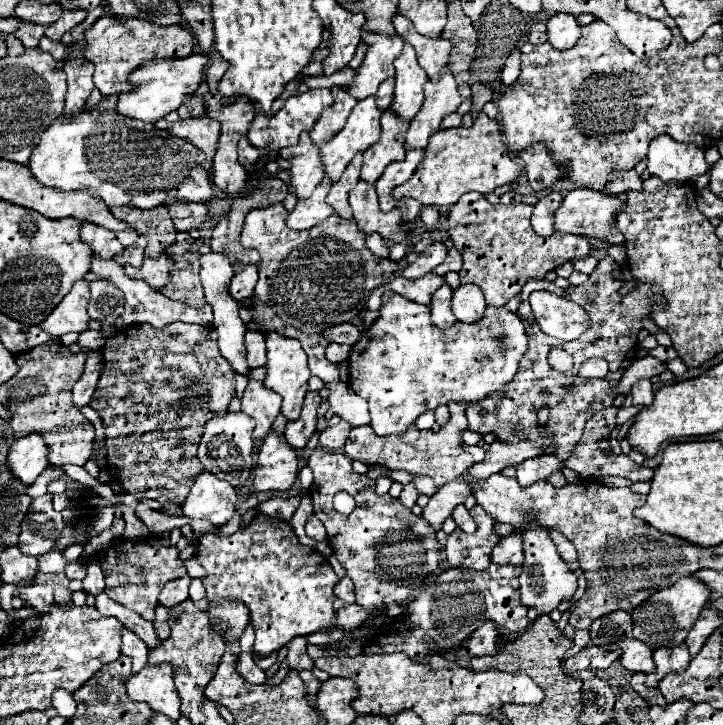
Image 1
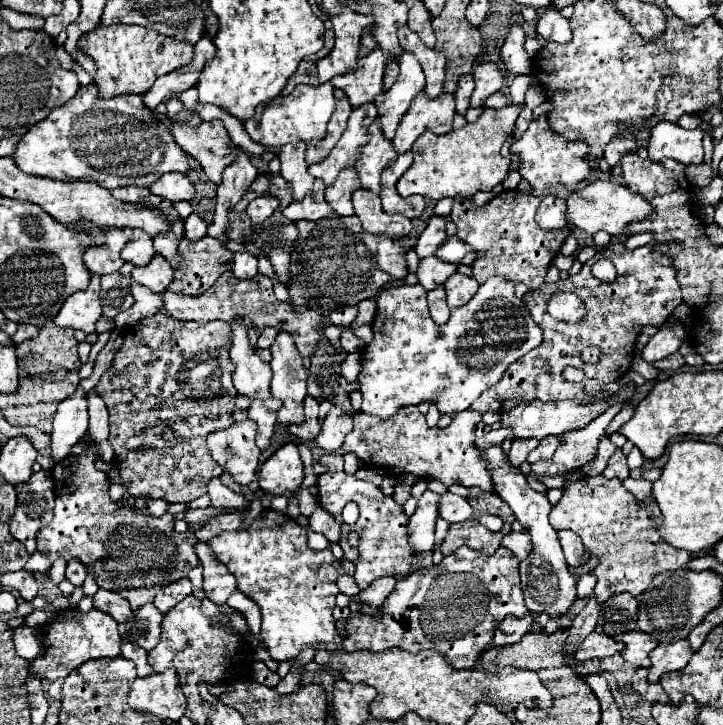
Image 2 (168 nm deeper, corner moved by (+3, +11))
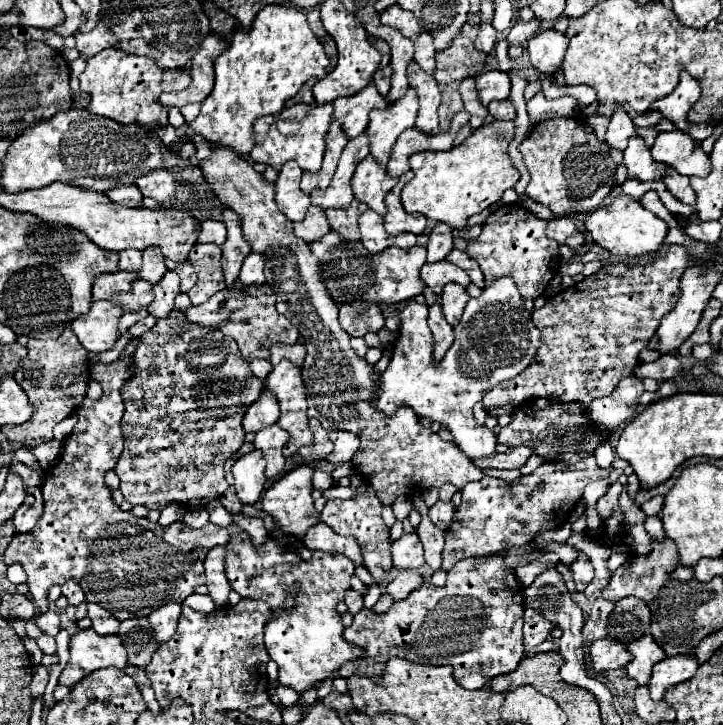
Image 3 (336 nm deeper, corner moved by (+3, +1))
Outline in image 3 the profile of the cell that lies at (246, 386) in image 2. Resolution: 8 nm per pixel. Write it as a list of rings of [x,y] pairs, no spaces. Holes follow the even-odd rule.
[[[264,389],[260,393],[258,401],[254,401],[252,405],[248,405],[248,411],[246,411],[244,421],[242,421],[244,431],[246,433],[250,433],[250,431],[256,433],[256,431],[260,431],[260,427],[276,423],[278,415],[280,415],[280,411],[278,411],[276,397],[268,389]]]

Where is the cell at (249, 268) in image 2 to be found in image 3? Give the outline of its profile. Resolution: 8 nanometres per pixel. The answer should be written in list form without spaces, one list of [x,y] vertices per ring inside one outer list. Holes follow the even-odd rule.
[[[250,253],[242,263],[238,279],[244,285],[264,285],[266,279],[264,279],[262,271],[264,271],[264,257],[256,255],[256,253]]]

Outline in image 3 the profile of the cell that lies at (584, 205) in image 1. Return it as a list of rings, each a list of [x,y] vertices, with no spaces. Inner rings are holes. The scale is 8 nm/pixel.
[[[618,195],[610,205],[598,207],[598,209],[586,213],[584,227],[596,245],[608,249],[614,255],[626,257],[626,259],[638,259],[640,255],[654,253],[662,245],[662,241],[668,233],[666,221],[662,221],[660,217],[656,217],[654,213],[644,209],[640,201],[636,201],[628,195]]]

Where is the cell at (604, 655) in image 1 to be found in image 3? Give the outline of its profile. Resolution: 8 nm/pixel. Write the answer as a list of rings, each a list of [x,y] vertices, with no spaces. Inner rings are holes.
[[[598,639],[590,645],[590,659],[592,659],[592,671],[608,671],[608,669],[620,669],[632,659],[622,643],[612,639]]]

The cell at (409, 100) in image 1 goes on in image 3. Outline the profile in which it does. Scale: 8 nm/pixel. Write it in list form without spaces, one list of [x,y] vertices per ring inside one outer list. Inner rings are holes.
[[[408,87],[408,91],[400,99],[388,103],[384,111],[380,109],[370,111],[368,123],[370,155],[374,155],[382,167],[386,167],[398,135],[414,125],[416,113],[418,113],[418,95],[414,87]]]

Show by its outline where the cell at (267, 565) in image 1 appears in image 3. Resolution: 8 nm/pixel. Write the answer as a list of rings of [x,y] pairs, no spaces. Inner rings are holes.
[[[234,535],[228,543],[228,553],[226,553],[226,575],[236,593],[240,593],[246,599],[254,601],[264,601],[268,605],[278,605],[272,609],[270,621],[264,625],[264,643],[268,649],[270,659],[276,661],[278,665],[278,681],[282,685],[292,687],[298,693],[304,693],[308,687],[318,685],[322,679],[326,679],[334,669],[340,669],[344,661],[362,657],[360,647],[354,647],[342,637],[344,625],[340,621],[340,615],[336,611],[336,603],[344,599],[344,591],[350,589],[350,577],[354,573],[354,563],[344,557],[344,555],[328,555],[328,553],[314,553],[310,561],[300,559],[298,553],[294,553],[290,547],[280,545],[274,537],[268,537],[266,543],[260,547],[252,545],[248,537],[244,535]],[[298,585],[298,593],[294,595],[294,607],[284,609],[280,605],[286,603],[288,589]]]

